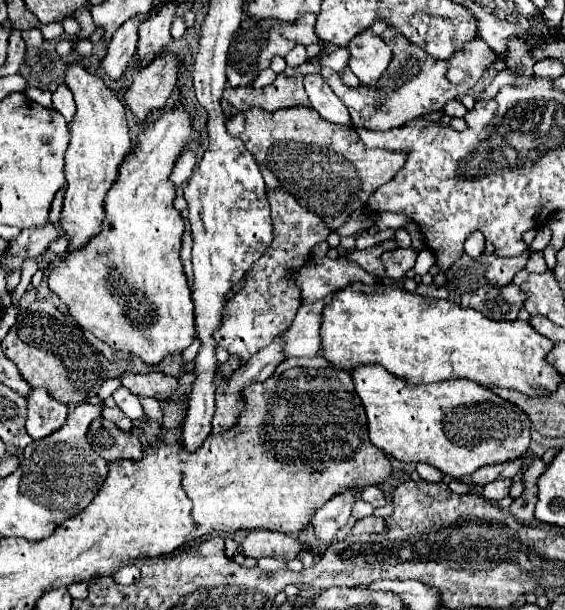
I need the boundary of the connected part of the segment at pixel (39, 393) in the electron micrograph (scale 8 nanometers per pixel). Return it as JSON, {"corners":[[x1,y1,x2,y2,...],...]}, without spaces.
{"corners":[[34,388,28,396,26,430,34,440,46,438,56,432,68,416,68,406,50,398,44,388]]}

